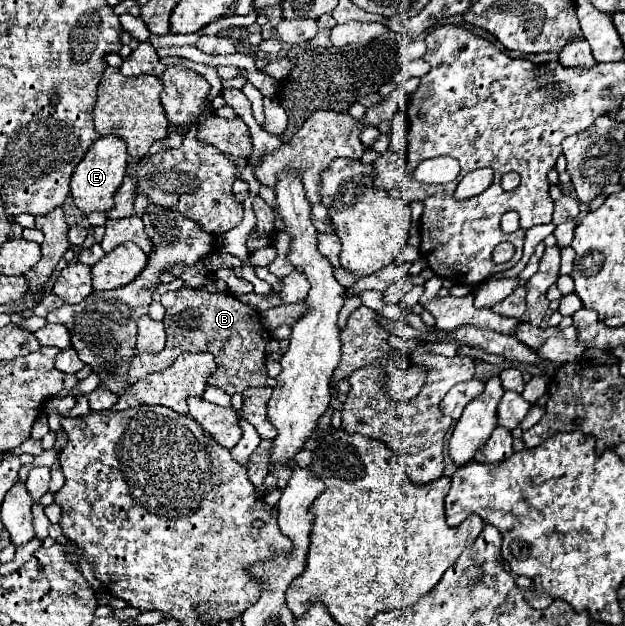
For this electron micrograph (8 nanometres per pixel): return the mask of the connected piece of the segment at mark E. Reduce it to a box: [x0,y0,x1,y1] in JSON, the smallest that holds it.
[70,135,128,213]

